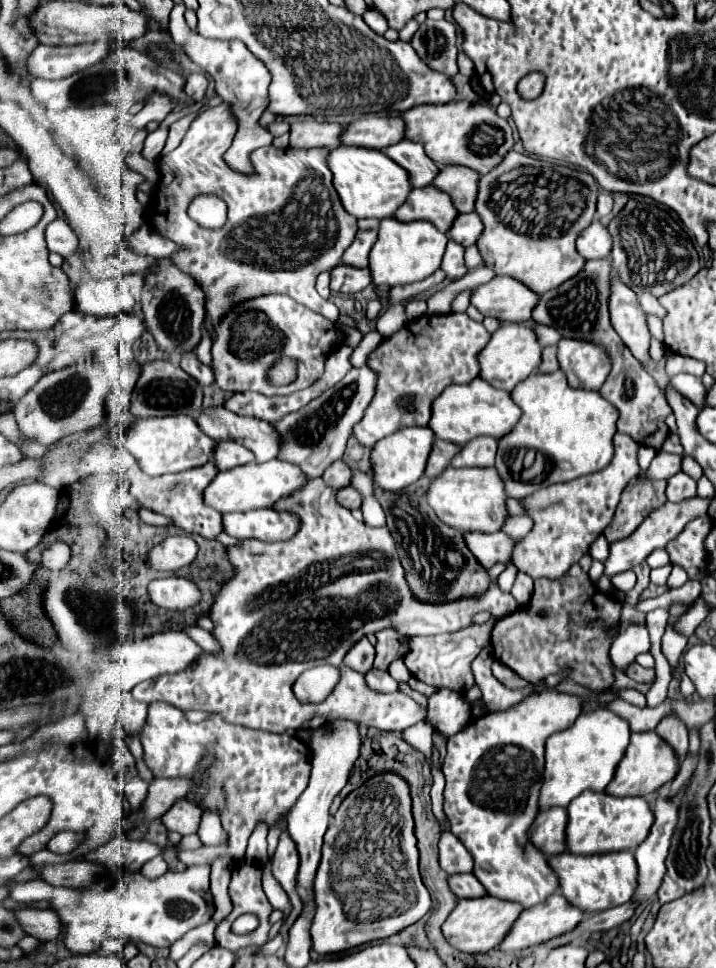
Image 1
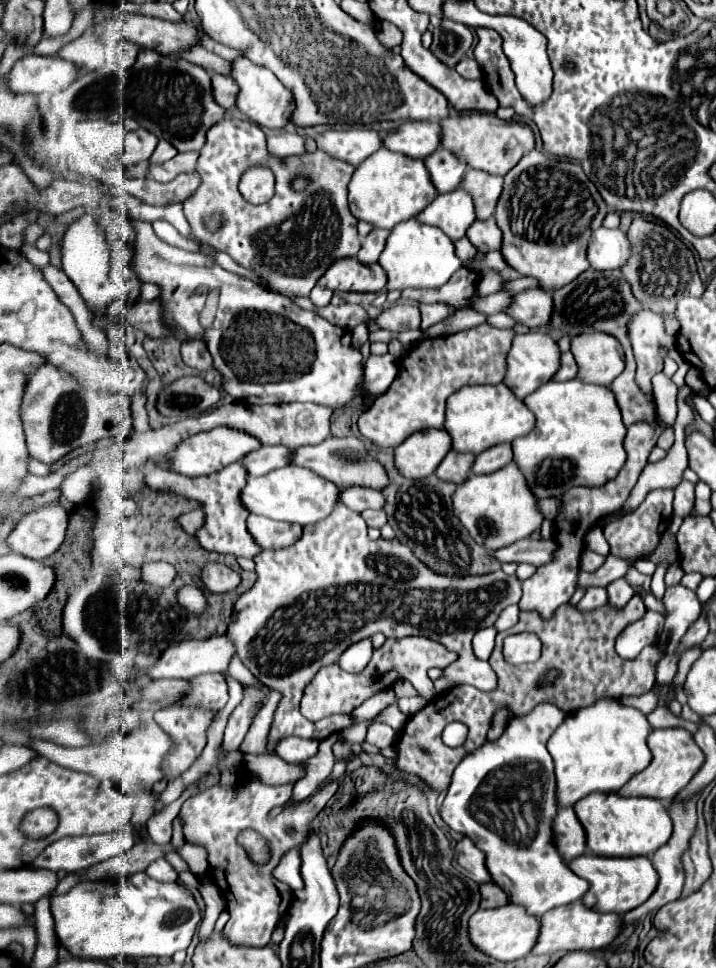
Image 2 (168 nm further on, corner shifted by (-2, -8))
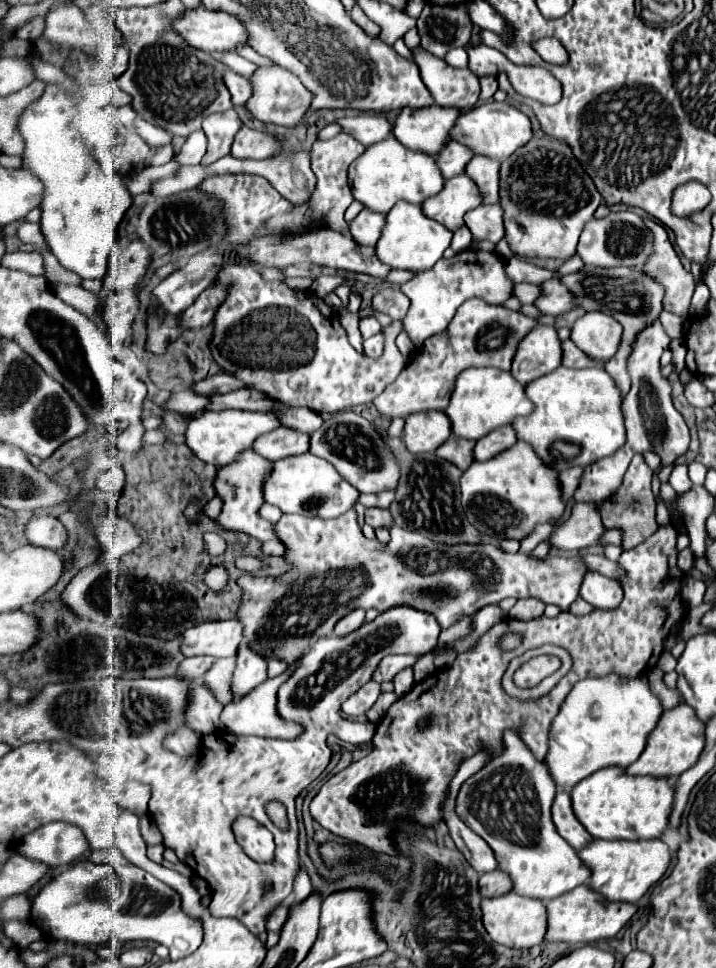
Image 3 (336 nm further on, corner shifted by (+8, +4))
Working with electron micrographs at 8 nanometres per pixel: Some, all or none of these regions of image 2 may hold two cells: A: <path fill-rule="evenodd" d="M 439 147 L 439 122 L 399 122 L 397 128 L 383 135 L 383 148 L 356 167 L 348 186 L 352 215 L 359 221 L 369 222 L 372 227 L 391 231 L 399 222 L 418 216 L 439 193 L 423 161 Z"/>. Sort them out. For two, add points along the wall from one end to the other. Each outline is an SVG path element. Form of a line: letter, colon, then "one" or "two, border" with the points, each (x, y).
A: two, border (383, 147), (403, 153), (422, 161)

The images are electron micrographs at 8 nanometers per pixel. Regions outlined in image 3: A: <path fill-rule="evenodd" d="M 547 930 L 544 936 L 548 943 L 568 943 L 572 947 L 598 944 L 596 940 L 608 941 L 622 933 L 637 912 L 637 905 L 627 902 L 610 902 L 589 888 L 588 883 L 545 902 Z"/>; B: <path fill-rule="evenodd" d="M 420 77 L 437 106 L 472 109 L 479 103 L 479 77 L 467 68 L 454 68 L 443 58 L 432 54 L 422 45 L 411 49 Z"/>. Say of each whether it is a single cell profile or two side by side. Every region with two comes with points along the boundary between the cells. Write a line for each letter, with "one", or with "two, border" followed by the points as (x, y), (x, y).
A: one
B: one

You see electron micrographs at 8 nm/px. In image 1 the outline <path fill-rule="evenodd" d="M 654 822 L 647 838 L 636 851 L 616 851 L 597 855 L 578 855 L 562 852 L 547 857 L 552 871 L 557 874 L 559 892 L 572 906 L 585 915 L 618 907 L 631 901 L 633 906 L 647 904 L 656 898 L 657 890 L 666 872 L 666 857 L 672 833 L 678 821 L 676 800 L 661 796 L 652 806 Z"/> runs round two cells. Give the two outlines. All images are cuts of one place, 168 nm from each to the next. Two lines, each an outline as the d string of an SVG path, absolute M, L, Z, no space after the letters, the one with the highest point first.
M661 796L652 806L654 813L654 822L647 835L647 838L638 845L636 851L633 851L637 864L637 886L631 899L633 906L647 904L656 898L657 890L666 872L666 857L669 852L672 833L678 821L678 809L676 800Z
M565 851L547 857L547 862L557 874L559 892L585 915L626 904L631 901L637 886L637 864L633 851L597 855L578 855Z

